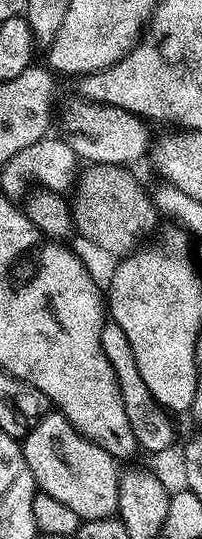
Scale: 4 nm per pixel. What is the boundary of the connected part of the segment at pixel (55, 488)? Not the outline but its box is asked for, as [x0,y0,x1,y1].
[21,411,121,521]

